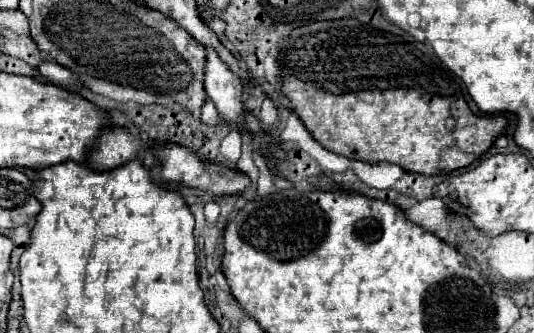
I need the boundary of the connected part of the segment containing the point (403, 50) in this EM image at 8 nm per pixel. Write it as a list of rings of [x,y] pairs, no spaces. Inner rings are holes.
[[[327,20],[327,22],[311,22],[305,24],[301,28],[291,30],[291,34],[285,38],[285,42],[281,44],[279,50],[279,68],[281,68],[281,92],[289,98],[293,112],[301,118],[301,122],[305,124],[305,128],[313,134],[313,138],[329,152],[351,158],[351,160],[363,160],[363,162],[391,162],[401,166],[407,172],[415,172],[415,174],[425,174],[425,176],[433,176],[433,174],[447,174],[459,168],[469,166],[471,162],[475,162],[477,158],[481,158],[489,146],[495,142],[495,138],[499,134],[503,134],[507,130],[507,120],[503,116],[487,116],[487,118],[479,118],[471,112],[469,104],[465,102],[463,94],[461,94],[461,80],[445,66],[443,62],[423,44],[419,42],[409,42],[397,34],[391,32],[383,32],[379,28],[373,28],[371,24],[363,24],[359,20]]]

